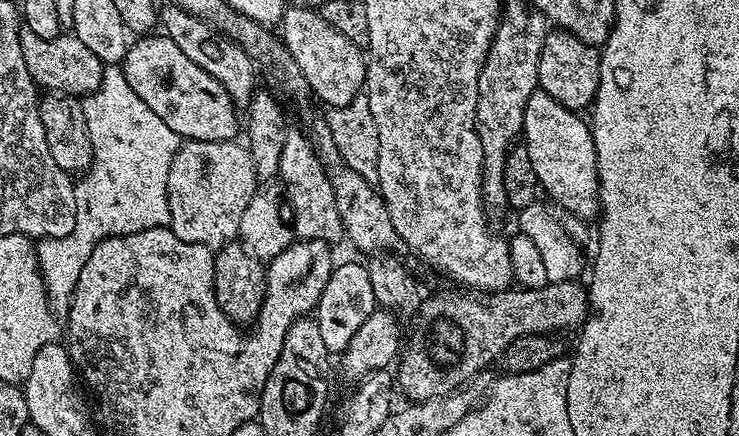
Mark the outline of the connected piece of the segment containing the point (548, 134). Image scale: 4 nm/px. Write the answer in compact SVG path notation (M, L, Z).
M537 90L530 94L530 102L526 102L524 130L522 142L530 154L530 163L534 166L534 174L538 174L541 189L569 216L577 216L588 222L600 211L600 183L596 169L596 151L589 121L583 115L572 112L566 106L554 102L550 94Z

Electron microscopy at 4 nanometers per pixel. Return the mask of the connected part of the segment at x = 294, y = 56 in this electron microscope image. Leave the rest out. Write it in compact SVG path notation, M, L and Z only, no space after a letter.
M289 6L284 9L284 17L278 25L284 45L288 47L290 58L298 66L300 76L306 78L308 91L328 108L346 106L352 99L365 91L366 63L365 53L353 40L338 34L320 17L315 8Z

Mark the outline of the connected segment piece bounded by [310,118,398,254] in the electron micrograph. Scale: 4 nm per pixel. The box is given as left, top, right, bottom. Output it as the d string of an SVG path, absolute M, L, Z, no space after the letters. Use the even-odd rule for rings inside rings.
M320 118L314 121L312 132L310 139L320 154L320 161L328 170L330 186L334 186L334 202L338 202L338 218L342 218L347 243L352 243L358 251L364 252L363 254L384 254L395 249L392 247L397 247L398 237L379 191L369 181L354 174L354 170L350 170L350 166L342 162L338 146L334 146L327 119Z

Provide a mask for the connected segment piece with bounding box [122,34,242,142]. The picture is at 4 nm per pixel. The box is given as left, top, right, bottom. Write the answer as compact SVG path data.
M144 34L133 39L128 45L128 53L124 55L122 67L126 82L130 82L130 90L134 90L134 94L138 94L138 98L142 98L142 102L146 102L146 106L150 106L150 110L154 110L154 114L158 114L158 118L162 118L162 122L166 122L166 126L170 126L170 130L174 130L185 141L222 142L237 139L236 131L239 128L241 131L242 120L236 117L238 108L230 94L226 94L226 90L222 90L220 83L210 78L202 66L190 62L190 58L186 58L186 54L182 54L182 50L178 50L168 36Z

